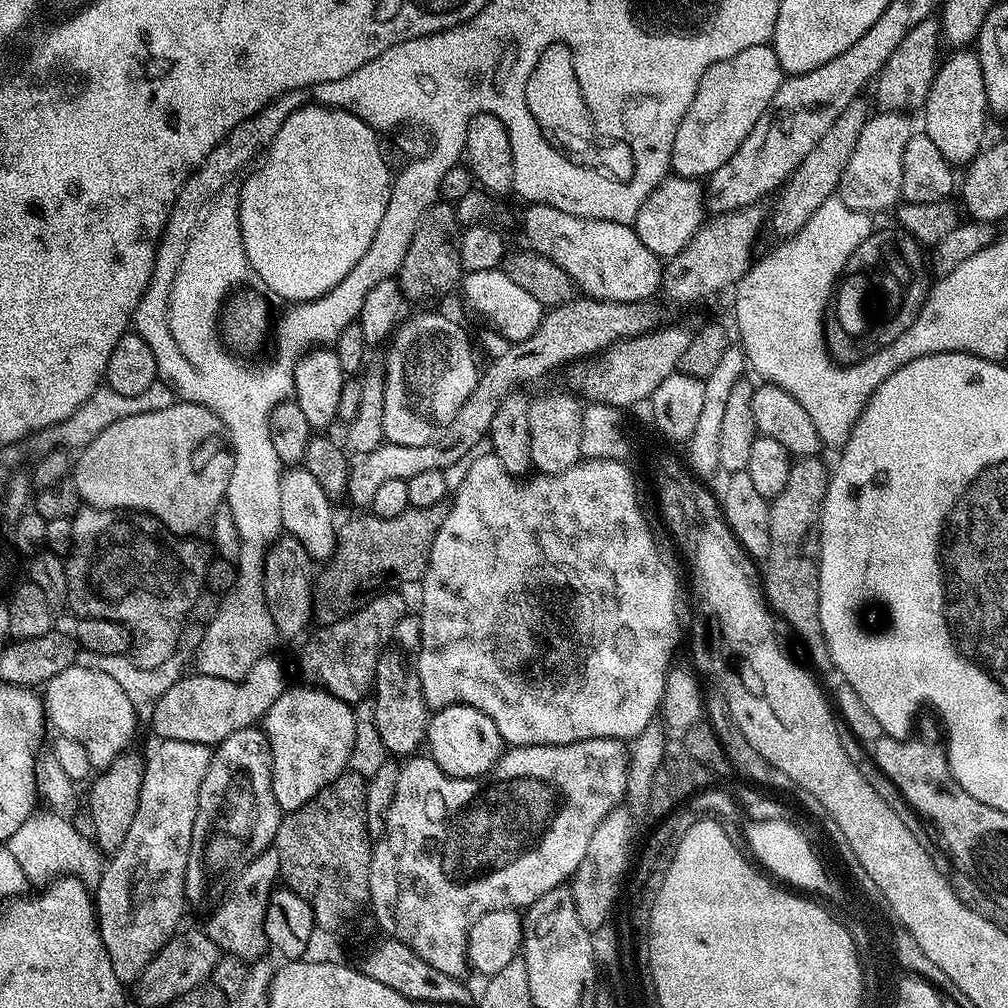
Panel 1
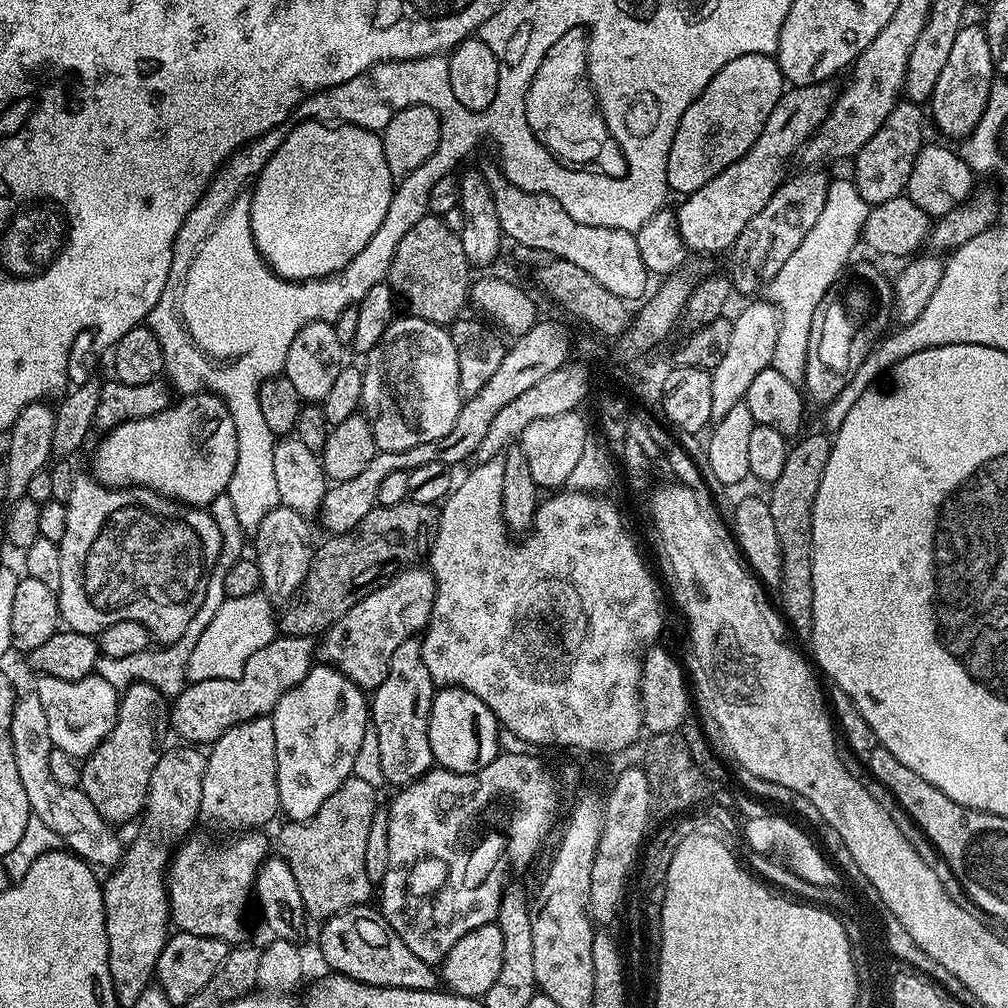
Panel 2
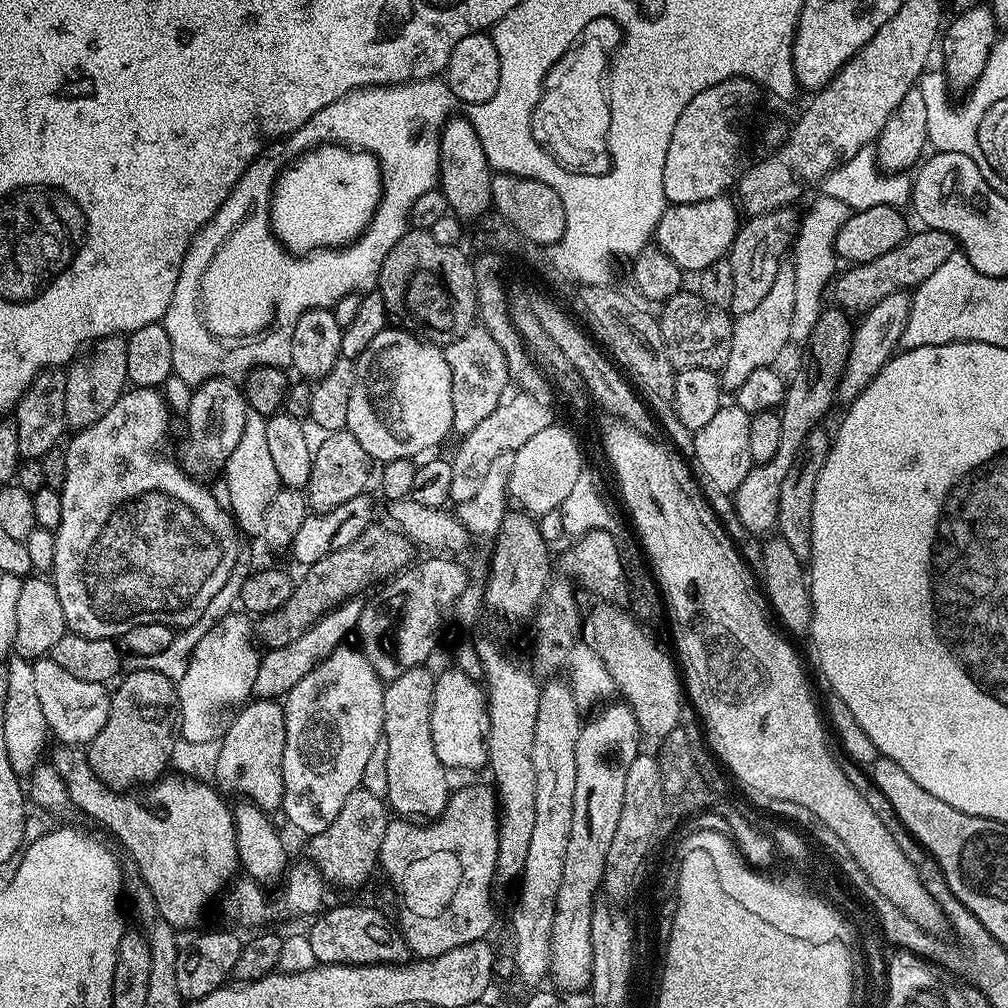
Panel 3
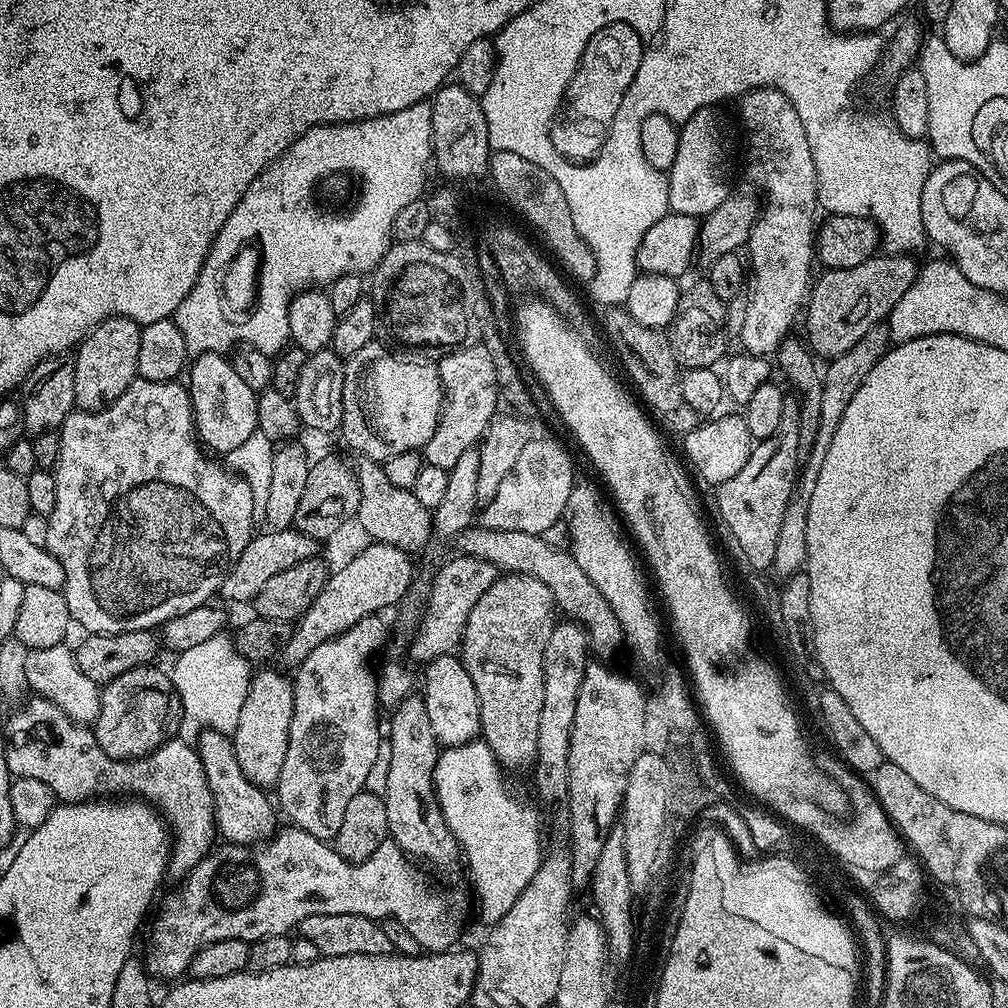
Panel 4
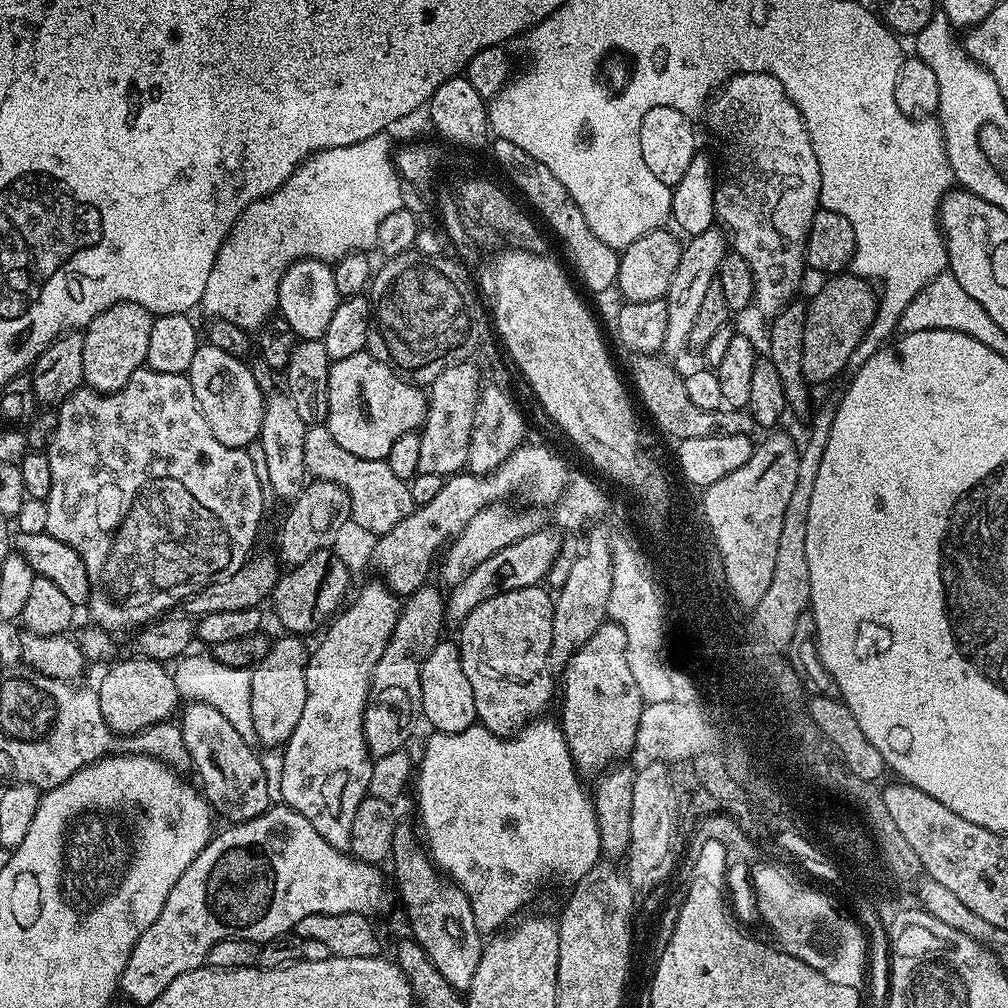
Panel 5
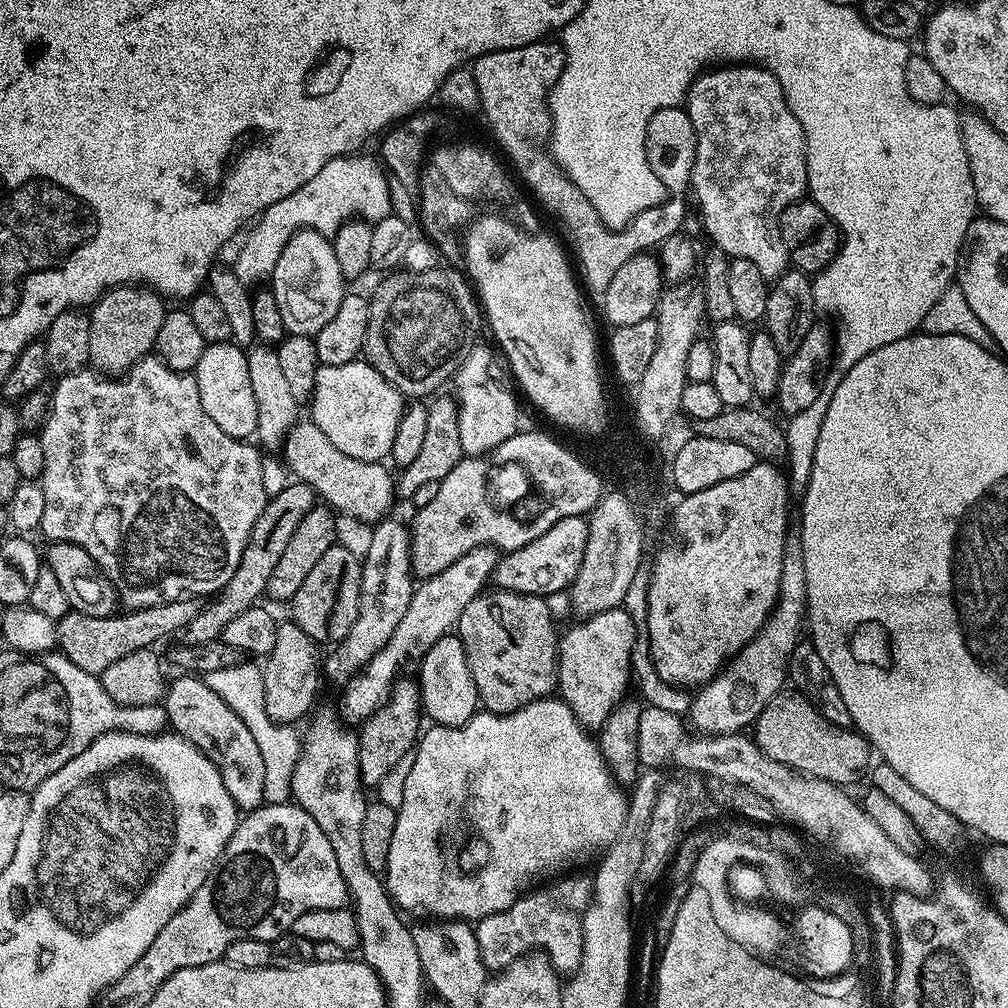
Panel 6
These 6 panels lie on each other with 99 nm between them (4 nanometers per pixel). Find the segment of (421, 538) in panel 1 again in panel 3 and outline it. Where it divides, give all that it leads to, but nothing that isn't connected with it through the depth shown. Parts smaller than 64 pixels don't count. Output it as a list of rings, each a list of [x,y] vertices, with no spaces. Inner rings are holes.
[[[372,523],[350,542],[350,546],[342,546],[342,550],[334,550],[326,554],[326,558],[318,558],[318,562],[307,565],[303,569],[304,577],[295,581],[290,598],[286,598],[281,608],[276,612],[265,612],[255,621],[255,639],[261,645],[264,643],[265,649],[290,646],[294,638],[302,638],[309,626],[321,620],[331,608],[359,597],[359,592],[366,591],[375,580],[387,581],[409,567],[414,560],[412,541],[395,527],[384,524]]]

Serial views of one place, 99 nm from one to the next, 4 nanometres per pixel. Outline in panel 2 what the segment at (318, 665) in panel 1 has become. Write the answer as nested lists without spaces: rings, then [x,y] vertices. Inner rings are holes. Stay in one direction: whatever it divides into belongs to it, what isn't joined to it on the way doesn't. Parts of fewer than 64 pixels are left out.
[[[417,566],[399,572],[393,580],[346,610],[346,614],[342,614],[342,618],[323,633],[321,644],[318,644],[319,659],[337,668],[359,688],[375,690],[382,686],[390,670],[394,650],[398,650],[404,640],[423,633],[428,627],[435,597],[436,580],[427,567]]]

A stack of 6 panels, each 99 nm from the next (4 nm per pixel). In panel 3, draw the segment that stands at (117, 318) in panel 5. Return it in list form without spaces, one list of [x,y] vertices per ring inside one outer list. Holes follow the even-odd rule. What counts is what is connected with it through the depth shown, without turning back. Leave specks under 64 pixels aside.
[[[123,335],[104,336],[102,339],[95,341],[91,345],[92,356],[77,358],[72,361],[67,369],[68,377],[66,378],[66,414],[64,423],[69,429],[79,430],[90,426],[118,398],[123,396],[129,387],[128,375],[126,374],[126,346],[127,339]]]

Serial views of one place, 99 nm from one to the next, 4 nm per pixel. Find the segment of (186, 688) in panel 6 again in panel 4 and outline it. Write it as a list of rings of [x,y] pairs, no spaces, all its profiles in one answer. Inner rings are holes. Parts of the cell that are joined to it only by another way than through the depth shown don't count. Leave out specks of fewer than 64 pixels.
[[[202,732],[194,741],[194,747],[202,758],[202,766],[206,770],[206,782],[214,798],[219,839],[230,844],[249,846],[265,843],[277,831],[277,809],[274,804],[272,809],[272,804],[268,801],[269,793],[254,782],[250,782],[246,774],[242,774],[242,766],[238,766],[238,758],[234,754],[231,739],[223,732]]]

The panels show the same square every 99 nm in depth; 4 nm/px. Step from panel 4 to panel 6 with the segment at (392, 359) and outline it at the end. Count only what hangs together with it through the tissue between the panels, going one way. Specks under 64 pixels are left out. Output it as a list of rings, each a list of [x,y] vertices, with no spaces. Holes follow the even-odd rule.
[[[361,358],[346,362],[346,366],[321,364],[314,378],[310,419],[330,442],[334,442],[334,446],[338,446],[338,450],[342,450],[342,454],[374,464],[391,453],[394,433],[398,431],[405,407],[406,400],[400,391]]]

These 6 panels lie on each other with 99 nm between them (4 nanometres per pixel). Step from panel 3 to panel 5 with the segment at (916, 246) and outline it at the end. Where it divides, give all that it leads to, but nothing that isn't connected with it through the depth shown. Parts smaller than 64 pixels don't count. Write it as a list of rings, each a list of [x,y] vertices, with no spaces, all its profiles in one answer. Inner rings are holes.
[[[836,274],[828,280],[816,293],[812,296],[812,301],[807,301],[806,307],[808,313],[806,314],[806,330],[802,334],[802,374],[804,379],[808,381],[809,385],[816,386],[816,384],[828,384],[844,367],[848,364],[848,359],[853,359],[856,356],[856,348],[862,341],[864,341],[865,334],[868,333],[868,328],[876,321],[876,310],[878,307],[878,292],[869,281],[863,280],[861,276],[855,274]]]

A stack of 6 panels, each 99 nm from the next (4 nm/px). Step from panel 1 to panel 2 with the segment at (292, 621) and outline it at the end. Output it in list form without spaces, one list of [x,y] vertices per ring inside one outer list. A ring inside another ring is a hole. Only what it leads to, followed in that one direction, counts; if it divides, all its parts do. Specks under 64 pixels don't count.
[[[278,506],[266,514],[254,530],[256,553],[254,559],[260,571],[262,591],[273,605],[284,606],[300,591],[312,565],[313,545],[308,545],[309,521],[296,510]]]

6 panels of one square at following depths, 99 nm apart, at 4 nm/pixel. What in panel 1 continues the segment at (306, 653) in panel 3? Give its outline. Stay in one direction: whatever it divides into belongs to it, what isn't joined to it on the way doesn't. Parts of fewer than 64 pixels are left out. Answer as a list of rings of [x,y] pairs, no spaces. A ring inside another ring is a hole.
[[[263,656],[240,681],[199,674],[181,675],[170,690],[151,705],[153,734],[160,740],[215,746],[238,730],[259,725],[286,687],[284,668],[274,657]]]

